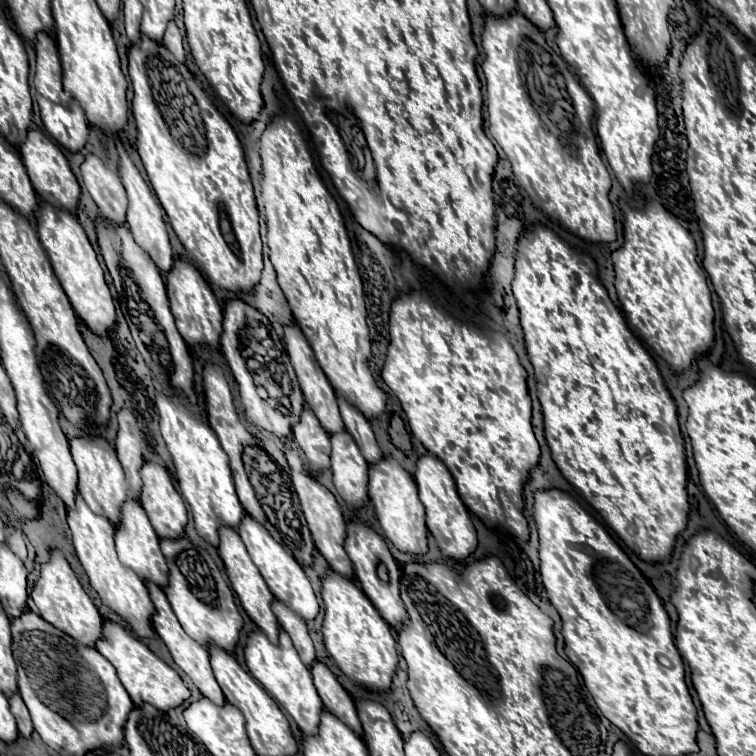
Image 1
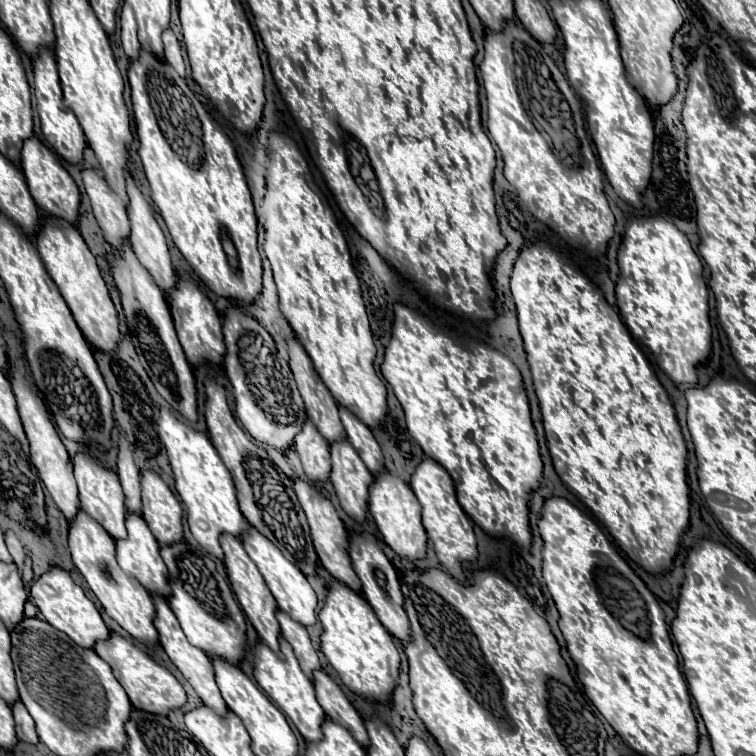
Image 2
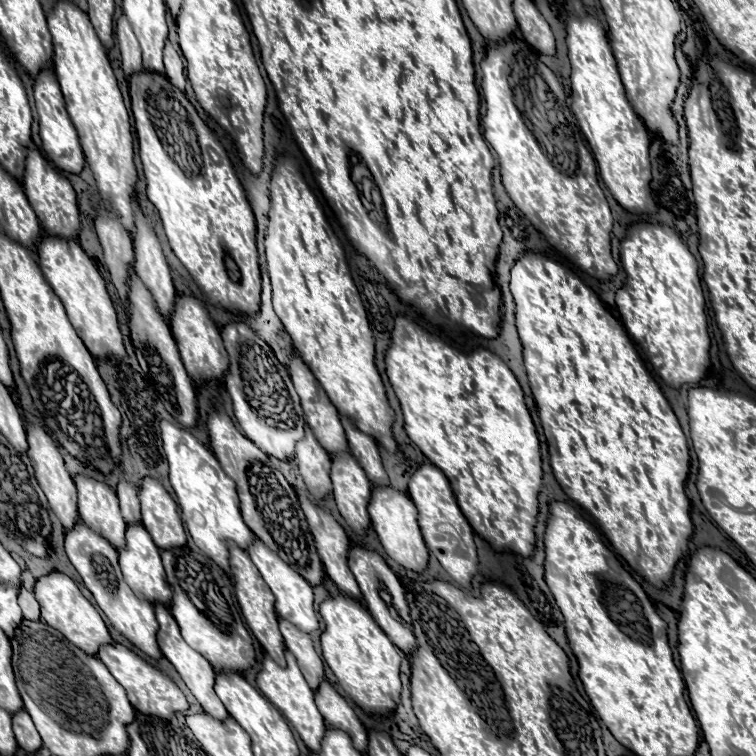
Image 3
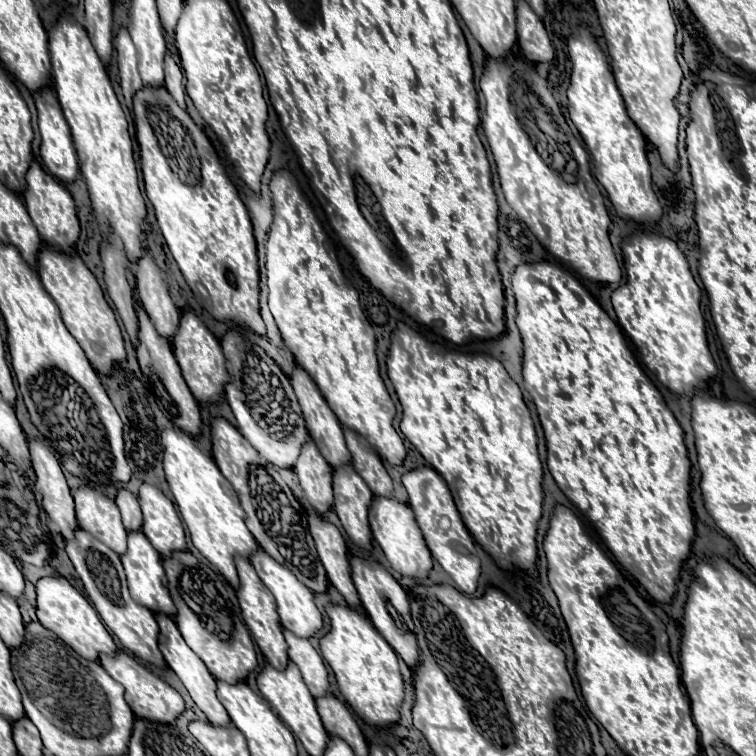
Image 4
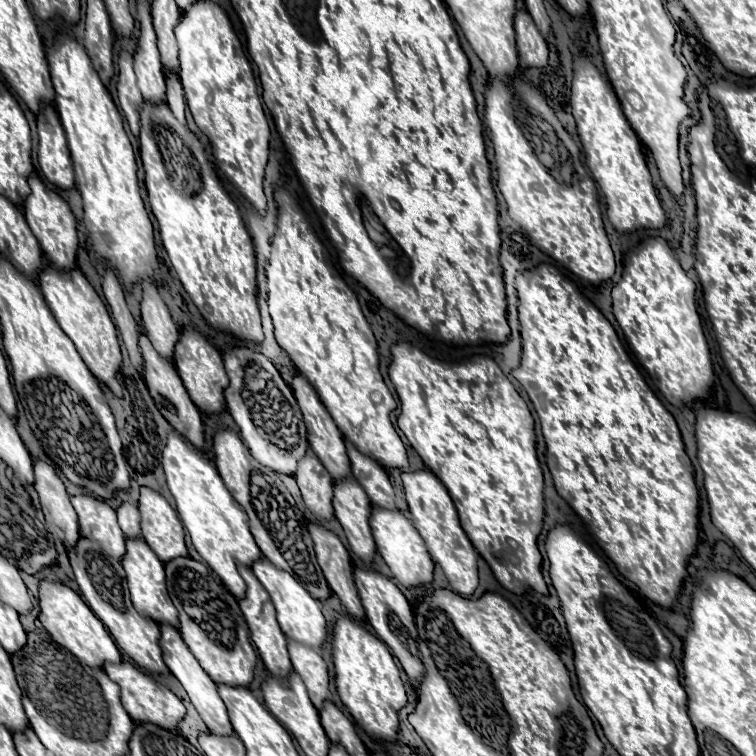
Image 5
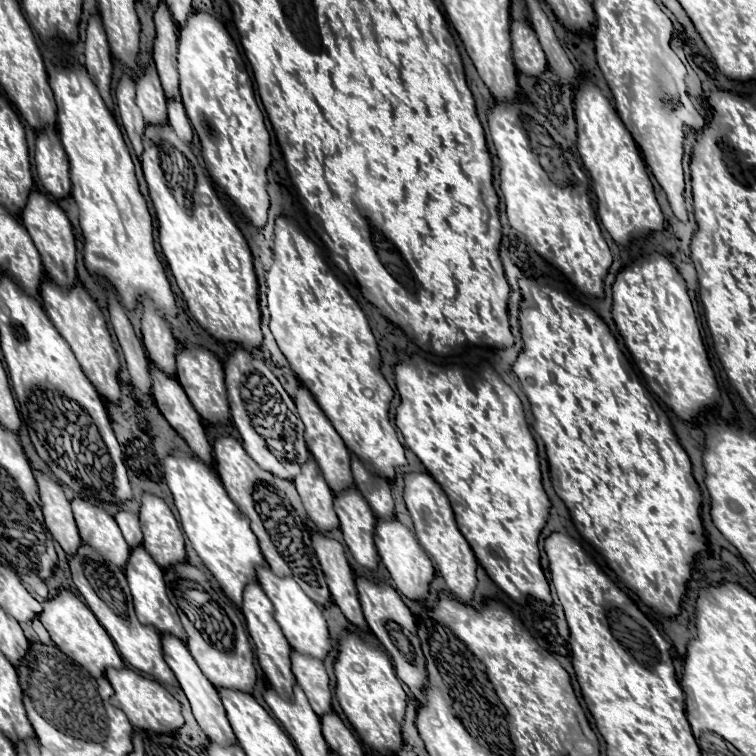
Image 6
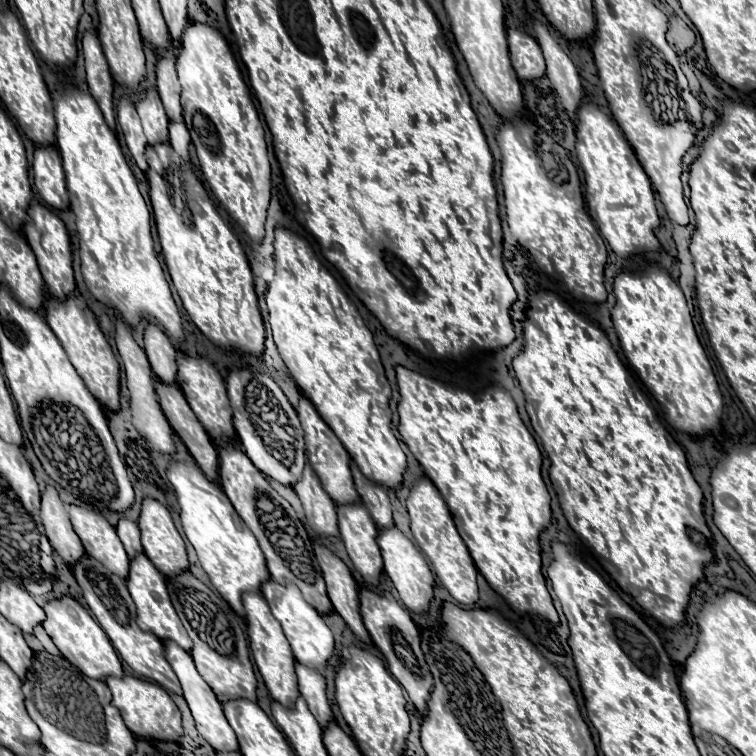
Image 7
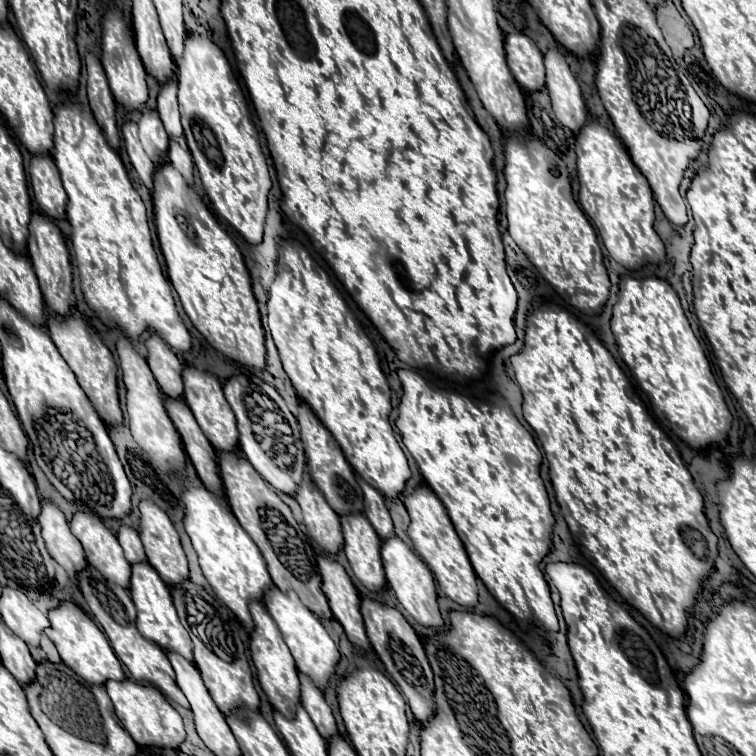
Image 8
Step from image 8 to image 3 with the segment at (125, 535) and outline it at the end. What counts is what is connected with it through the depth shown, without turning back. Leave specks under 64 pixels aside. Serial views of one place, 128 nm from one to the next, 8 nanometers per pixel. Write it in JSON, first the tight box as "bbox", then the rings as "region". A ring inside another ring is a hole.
{"bbox":[118,480,140,524],"region":[[[120,480],[118,488],[118,498],[120,498],[120,510],[122,516],[128,524],[140,524],[140,502],[138,502],[138,490],[128,482]]]}

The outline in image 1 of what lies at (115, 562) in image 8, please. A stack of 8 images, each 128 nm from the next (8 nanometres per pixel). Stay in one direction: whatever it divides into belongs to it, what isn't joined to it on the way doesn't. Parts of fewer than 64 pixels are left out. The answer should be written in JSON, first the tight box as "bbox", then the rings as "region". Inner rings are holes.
{"bbox":[70,436,128,526],"region":[[[102,436],[72,438],[70,446],[72,446],[74,462],[78,466],[78,490],[80,490],[82,498],[86,500],[86,504],[96,514],[104,514],[110,522],[114,522],[118,526],[120,506],[128,498],[126,496],[128,494],[128,484],[126,484],[126,476],[124,476],[124,470],[122,470],[122,464],[118,460],[118,454],[116,454],[114,446]]]}

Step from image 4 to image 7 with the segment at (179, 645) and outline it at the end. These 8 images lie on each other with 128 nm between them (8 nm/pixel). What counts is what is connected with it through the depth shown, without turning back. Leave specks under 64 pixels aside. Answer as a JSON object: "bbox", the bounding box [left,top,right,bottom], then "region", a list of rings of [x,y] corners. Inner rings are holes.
{"bbox":[164,640,238,752],"region":[[[166,640],[166,642],[164,642],[164,650],[166,650],[166,652],[164,652],[166,660],[170,662],[170,666],[174,668],[176,676],[180,678],[180,684],[182,684],[182,690],[184,690],[184,698],[186,698],[190,710],[192,710],[192,716],[194,716],[194,720],[196,720],[196,728],[198,728],[200,736],[204,736],[204,740],[206,740],[208,744],[212,744],[212,748],[218,750],[218,752],[236,752],[236,750],[238,750],[236,734],[234,734],[234,730],[230,728],[230,724],[226,722],[224,712],[222,712],[222,704],[216,700],[216,694],[212,692],[212,688],[210,688],[210,686],[202,680],[202,676],[198,674],[196,666],[194,666],[194,662],[192,662],[192,656],[190,656],[184,648],[176,646],[176,642],[172,642],[172,640]]]}

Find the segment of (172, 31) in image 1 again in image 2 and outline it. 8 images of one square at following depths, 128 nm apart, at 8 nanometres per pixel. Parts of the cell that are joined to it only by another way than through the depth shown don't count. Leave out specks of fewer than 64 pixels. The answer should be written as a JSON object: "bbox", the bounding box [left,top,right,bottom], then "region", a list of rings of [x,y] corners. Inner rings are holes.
{"bbox":[162,28,184,76],"region":[[[168,28],[168,30],[164,30],[164,34],[162,34],[162,40],[164,40],[164,58],[166,58],[166,62],[168,62],[168,64],[172,64],[180,76],[184,76],[182,46],[180,46],[180,42],[176,40],[174,32],[172,32],[170,28]]]}

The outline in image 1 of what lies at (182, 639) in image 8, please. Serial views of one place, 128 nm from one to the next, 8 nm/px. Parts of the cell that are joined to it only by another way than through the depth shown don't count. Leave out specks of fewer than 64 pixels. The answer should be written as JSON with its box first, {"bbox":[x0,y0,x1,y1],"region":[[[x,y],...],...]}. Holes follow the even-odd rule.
{"bbox":[114,498,168,586],"region":[[[128,498],[122,508],[120,508],[120,528],[116,528],[114,534],[116,540],[116,550],[118,550],[118,558],[120,562],[124,562],[124,566],[136,570],[136,574],[140,574],[140,578],[144,580],[152,580],[158,586],[166,586],[168,584],[168,566],[166,560],[160,552],[160,538],[156,536],[144,508],[140,506],[138,500]]]}

